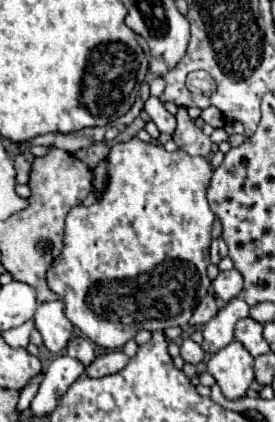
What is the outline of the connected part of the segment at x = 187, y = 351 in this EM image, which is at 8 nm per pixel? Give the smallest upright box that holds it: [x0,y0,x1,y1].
[181,339,205,365]

